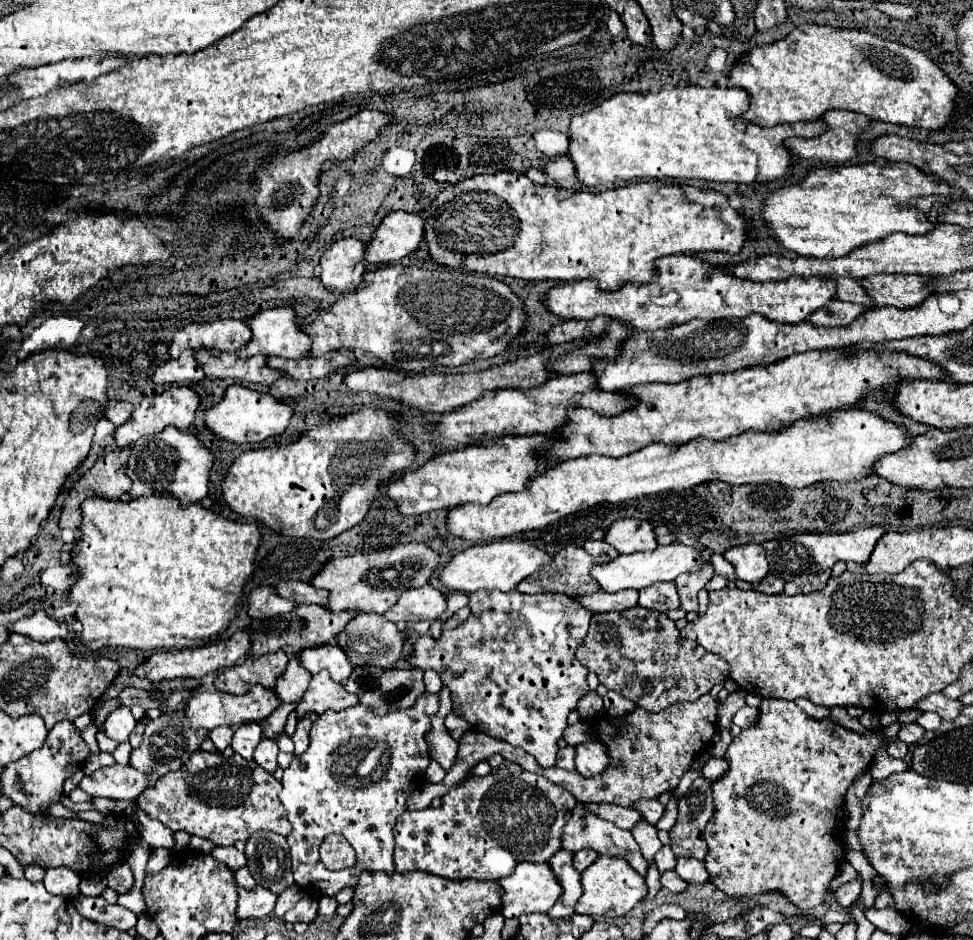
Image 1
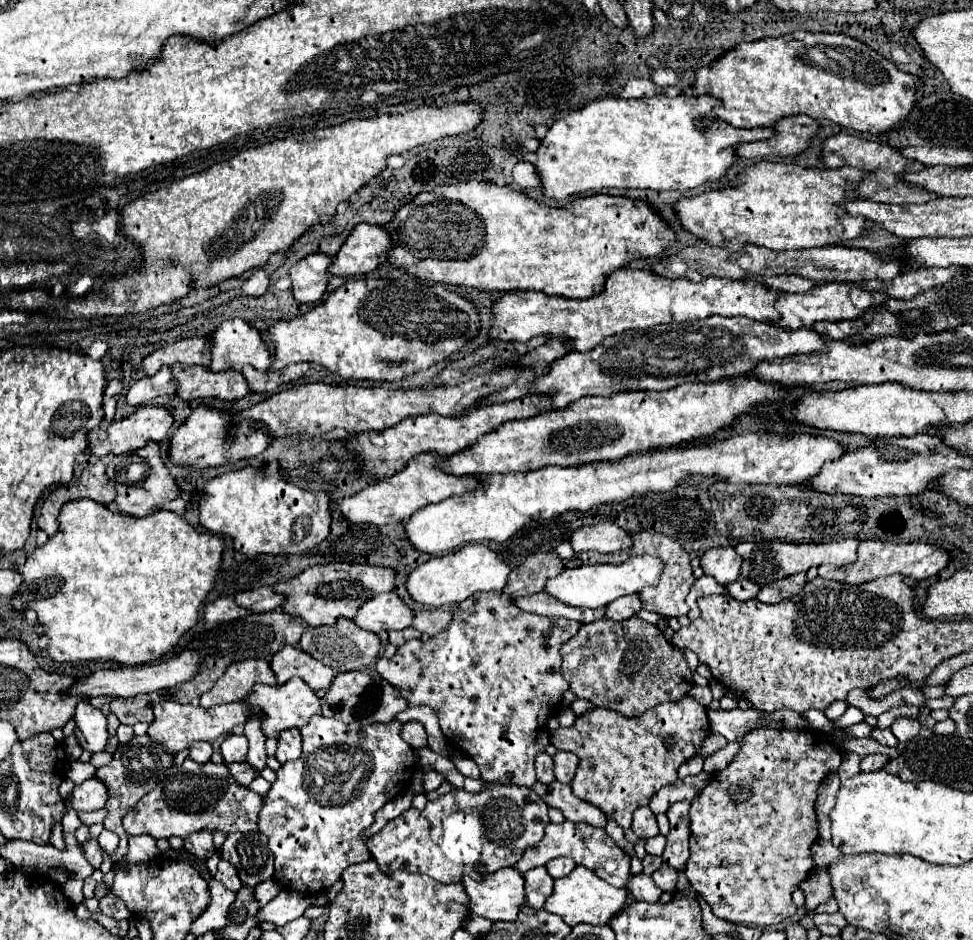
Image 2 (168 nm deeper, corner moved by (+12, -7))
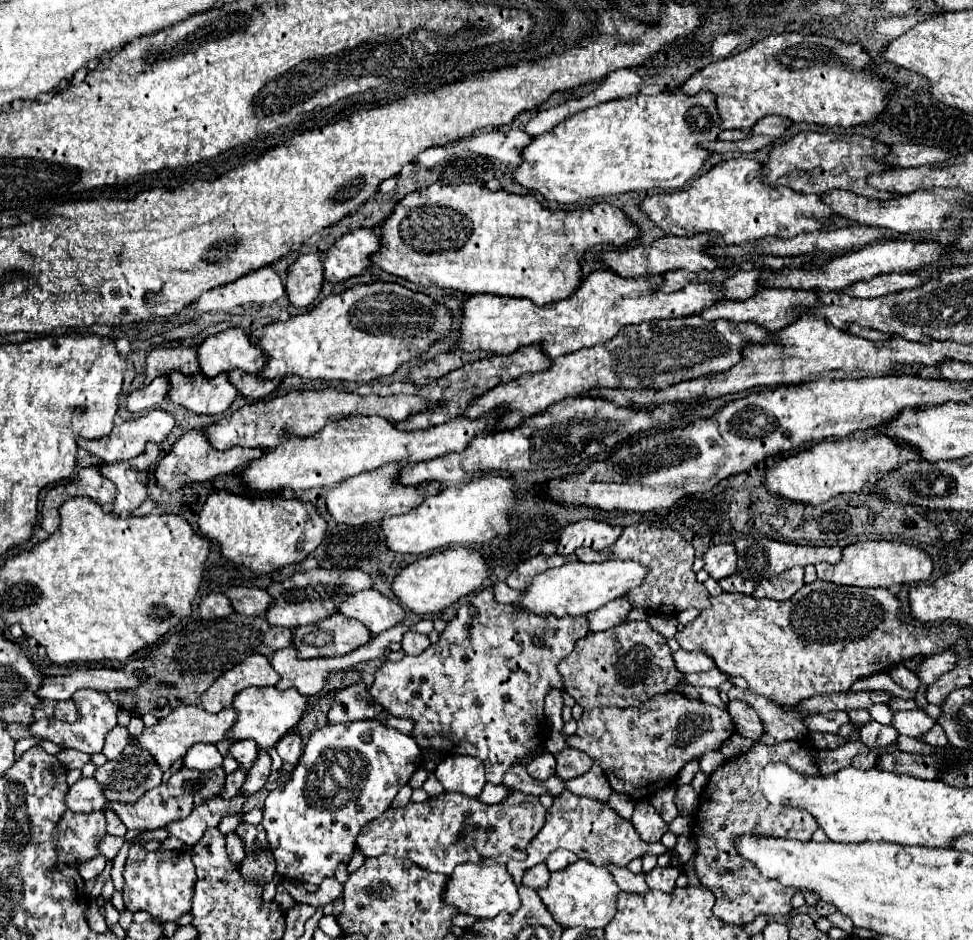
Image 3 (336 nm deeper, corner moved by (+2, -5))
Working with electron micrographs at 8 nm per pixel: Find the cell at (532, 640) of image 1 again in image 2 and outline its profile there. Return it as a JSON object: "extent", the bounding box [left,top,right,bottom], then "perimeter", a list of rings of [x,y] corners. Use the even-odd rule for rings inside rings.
{"extent":[376,591,580,787],"perimeter":[[[488,591],[484,595],[472,595],[458,603],[452,623],[436,637],[426,641],[412,639],[404,643],[392,659],[378,659],[376,671],[410,699],[410,705],[430,705],[438,719],[440,729],[452,747],[462,749],[474,759],[482,771],[486,783],[516,783],[532,787],[536,779],[534,759],[546,751],[548,719],[554,717],[562,703],[562,695],[570,691],[568,681],[560,671],[560,649],[576,635],[580,623],[564,617],[544,617],[530,611],[522,611],[502,591]]]}

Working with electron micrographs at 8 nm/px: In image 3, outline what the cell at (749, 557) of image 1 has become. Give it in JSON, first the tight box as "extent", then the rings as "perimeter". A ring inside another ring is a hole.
{"extent":[704,545,736,581],"perimeter":[[[714,545],[704,553],[704,569],[716,581],[728,577],[736,571],[736,553],[734,545]]]}

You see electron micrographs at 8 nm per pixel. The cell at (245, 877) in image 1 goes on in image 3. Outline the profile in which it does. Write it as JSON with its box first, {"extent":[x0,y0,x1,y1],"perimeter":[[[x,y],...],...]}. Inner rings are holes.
{"extent":[226,831,246,865],"perimeter":[[[234,831],[226,835],[226,849],[228,849],[228,857],[230,857],[232,861],[238,861],[238,865],[240,865],[246,853],[244,853],[244,843],[242,843],[242,839],[238,839]]]}

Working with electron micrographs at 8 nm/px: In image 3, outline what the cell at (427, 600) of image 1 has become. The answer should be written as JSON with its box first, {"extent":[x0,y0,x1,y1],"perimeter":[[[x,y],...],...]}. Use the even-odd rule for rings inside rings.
{"extent":[336,589,404,635],"perimeter":[[[376,589],[348,595],[346,601],[336,605],[336,611],[350,619],[358,619],[372,635],[394,627],[404,617],[404,609]]]}

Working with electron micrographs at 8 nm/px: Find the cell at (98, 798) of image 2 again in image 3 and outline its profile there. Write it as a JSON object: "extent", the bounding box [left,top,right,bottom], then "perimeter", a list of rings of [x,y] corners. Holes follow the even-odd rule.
{"extent":[66,779,106,813],"perimeter":[[[80,779],[74,785],[70,785],[66,793],[66,807],[74,813],[92,813],[102,811],[106,805],[106,799],[102,797],[102,789],[98,789],[98,783],[94,779]]]}

